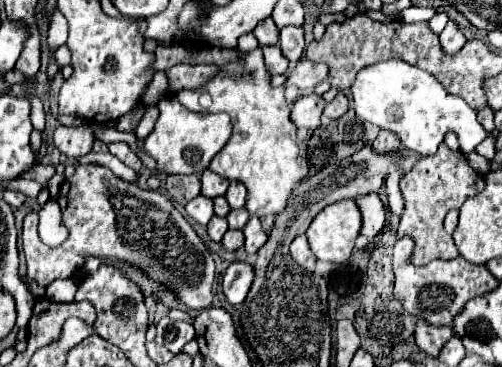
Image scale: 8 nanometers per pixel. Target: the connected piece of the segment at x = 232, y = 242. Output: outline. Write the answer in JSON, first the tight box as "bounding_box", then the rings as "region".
{"bounding_box":[223,229,243,251],"region":[[[229,229],[225,235],[223,235],[223,241],[227,251],[237,251],[239,247],[243,247],[243,231],[233,231]]]}

